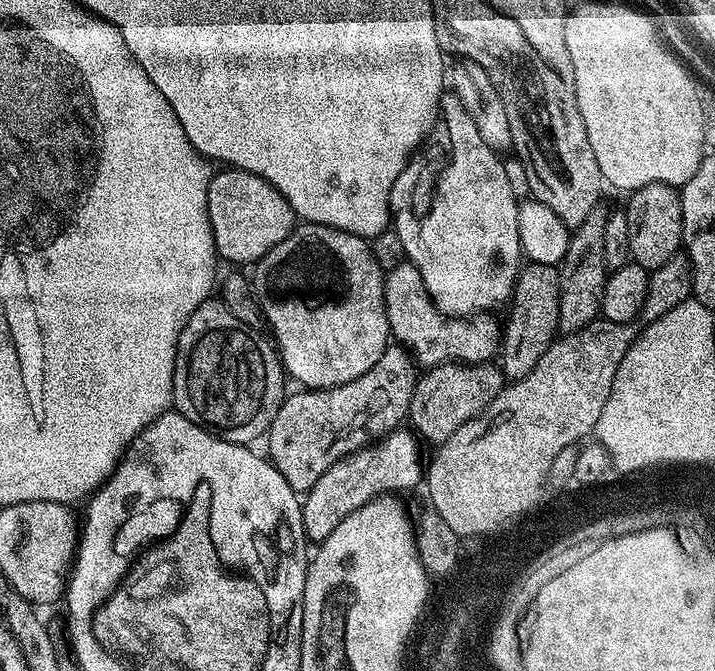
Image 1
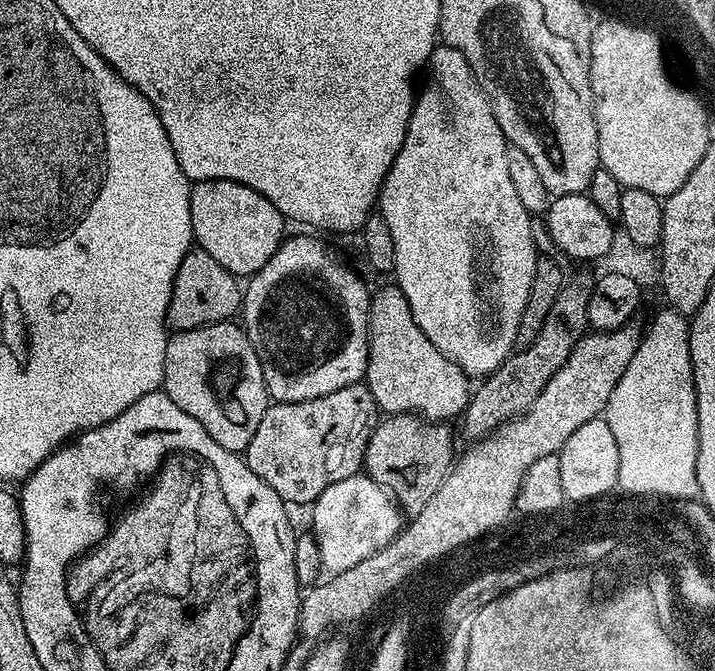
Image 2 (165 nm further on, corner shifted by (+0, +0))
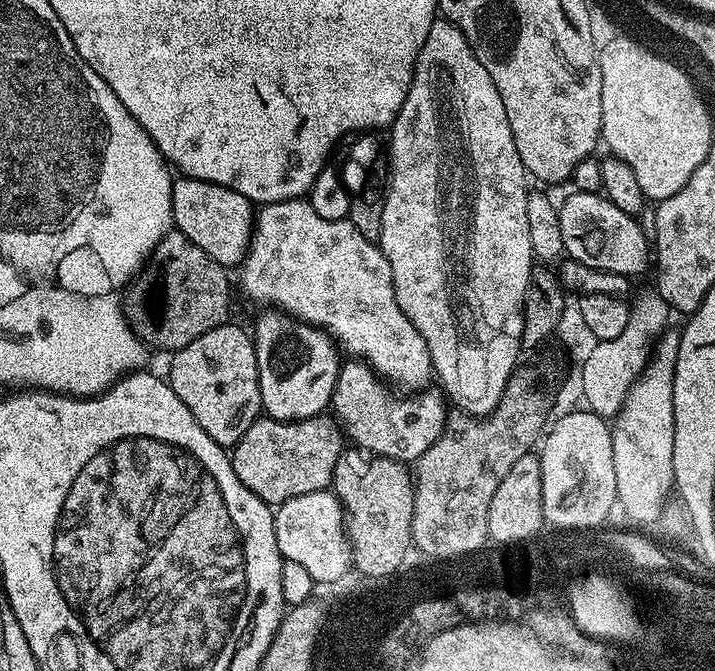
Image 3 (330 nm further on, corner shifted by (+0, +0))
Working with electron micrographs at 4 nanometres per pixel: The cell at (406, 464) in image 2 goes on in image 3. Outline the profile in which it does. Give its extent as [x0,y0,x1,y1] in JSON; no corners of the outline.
[330,447,414,573]

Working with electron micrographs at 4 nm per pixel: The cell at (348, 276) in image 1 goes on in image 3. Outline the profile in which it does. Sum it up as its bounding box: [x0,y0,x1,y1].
[254,310,342,420]

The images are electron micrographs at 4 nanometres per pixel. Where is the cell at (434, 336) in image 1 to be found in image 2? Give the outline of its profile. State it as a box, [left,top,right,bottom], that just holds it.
[366,282,473,422]

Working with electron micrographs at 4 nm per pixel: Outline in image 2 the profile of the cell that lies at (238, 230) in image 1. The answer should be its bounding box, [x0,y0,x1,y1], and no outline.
[190,180,286,278]

